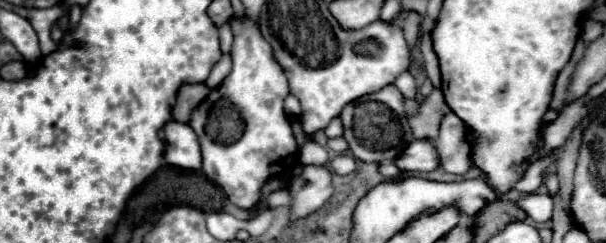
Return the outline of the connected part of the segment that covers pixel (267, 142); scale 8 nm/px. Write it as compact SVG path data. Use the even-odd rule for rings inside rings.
M247 16L231 18L231 28L235 34L235 42L231 48L233 70L223 80L223 84L211 90L209 98L199 104L189 124L193 126L201 142L203 172L207 174L207 178L215 180L225 190L225 194L233 204L251 210L261 196L261 186L265 184L265 180L273 174L285 172L295 164L297 144L291 132L291 124L283 112L283 100L289 94L287 78L283 74L283 68L275 62L271 54L271 46L259 34L259 26ZM227 94L229 94L229 102L235 108L239 108L241 116L249 116L249 128L245 128L243 136L229 146L213 142L205 132L211 106Z

